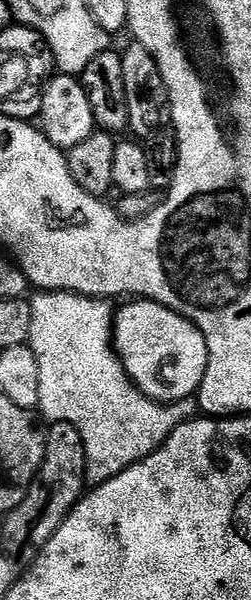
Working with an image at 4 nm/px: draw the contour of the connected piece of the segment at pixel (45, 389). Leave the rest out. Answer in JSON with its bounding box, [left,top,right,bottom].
[28,291,198,485]

